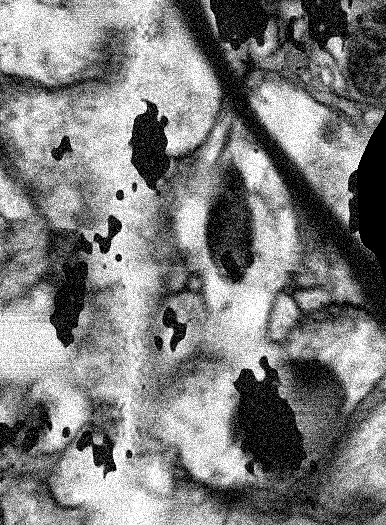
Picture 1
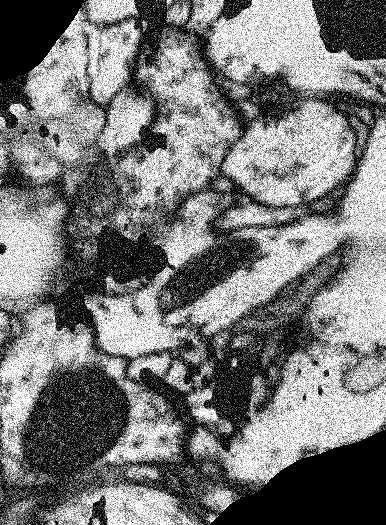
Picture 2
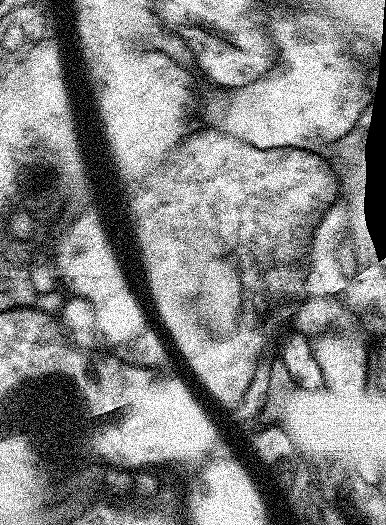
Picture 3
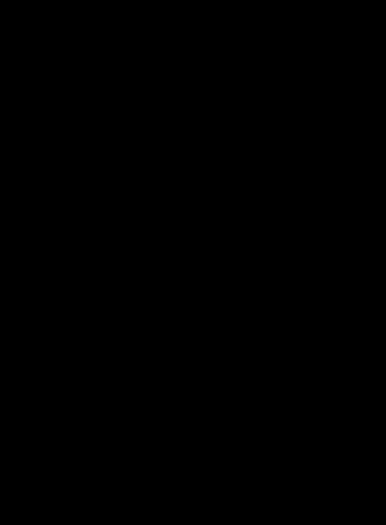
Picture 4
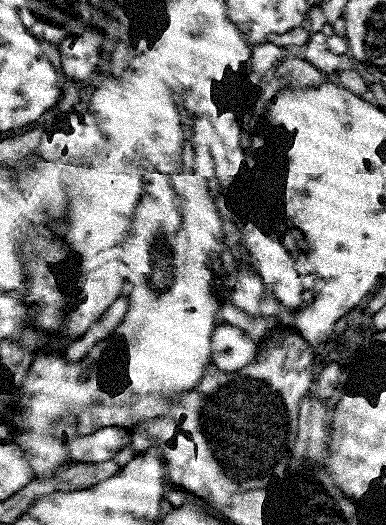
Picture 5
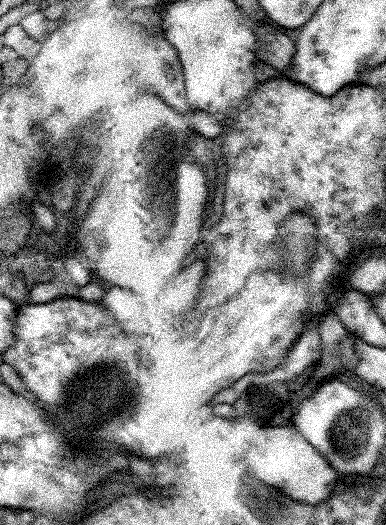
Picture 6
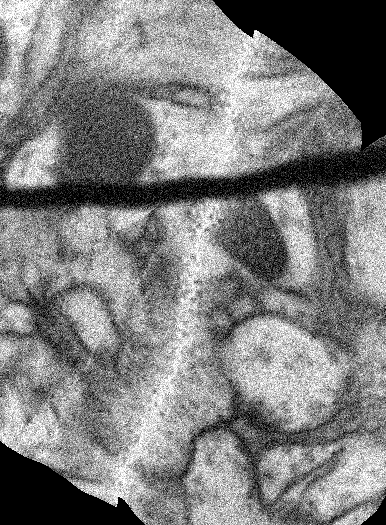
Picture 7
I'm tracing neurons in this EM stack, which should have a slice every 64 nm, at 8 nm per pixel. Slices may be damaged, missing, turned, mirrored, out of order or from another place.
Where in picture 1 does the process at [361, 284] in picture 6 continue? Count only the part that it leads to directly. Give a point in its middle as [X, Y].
[27, 244]

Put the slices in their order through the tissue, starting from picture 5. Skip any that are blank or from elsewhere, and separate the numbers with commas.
5, 2, 1, 7, 3, 6

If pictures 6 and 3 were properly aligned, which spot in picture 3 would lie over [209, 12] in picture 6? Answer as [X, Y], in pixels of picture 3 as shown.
[138, 68]

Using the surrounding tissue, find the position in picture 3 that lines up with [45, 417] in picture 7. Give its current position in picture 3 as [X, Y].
[316, 282]

